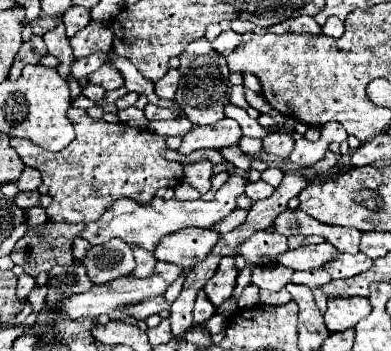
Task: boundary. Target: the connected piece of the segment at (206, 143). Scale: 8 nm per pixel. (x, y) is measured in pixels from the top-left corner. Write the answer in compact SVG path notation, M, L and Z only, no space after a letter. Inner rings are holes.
M224 117L222 121L218 121L210 127L192 125L192 129L182 137L178 153L190 155L198 149L222 149L222 147L238 143L240 137L242 137L240 125L228 117Z

